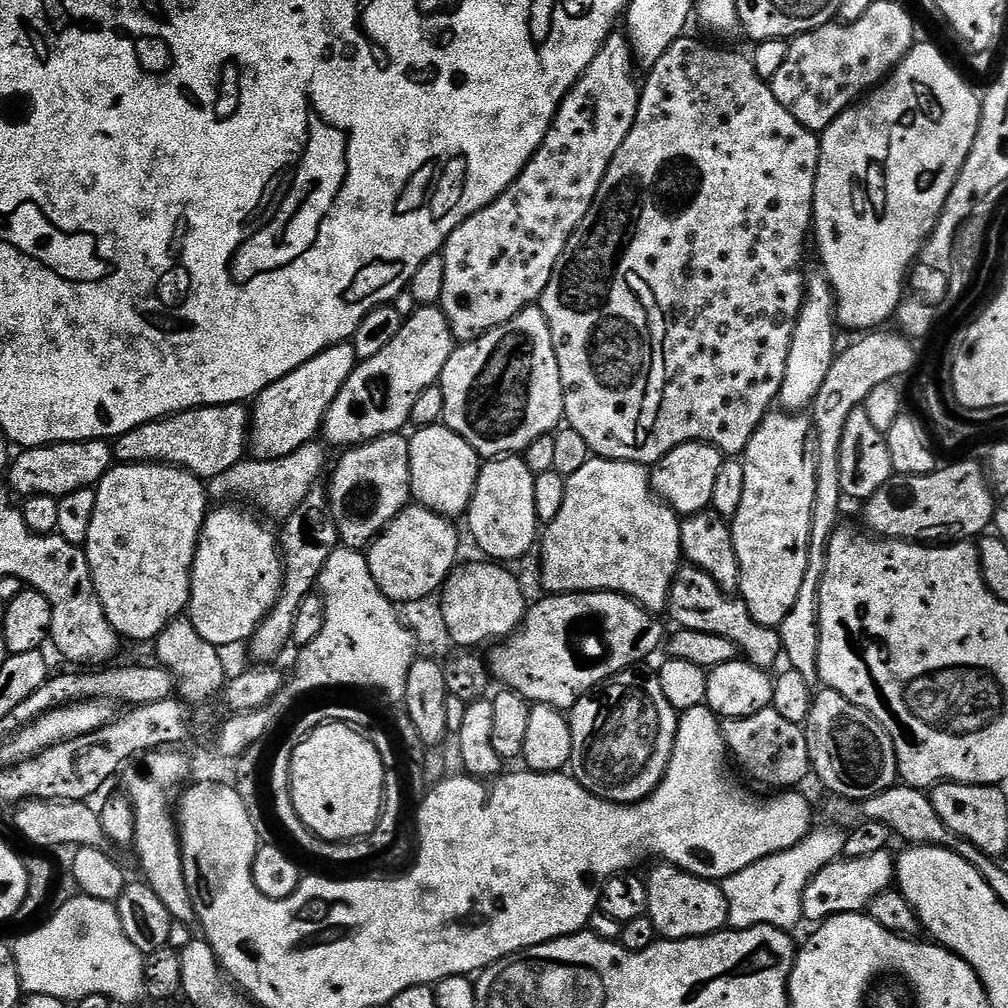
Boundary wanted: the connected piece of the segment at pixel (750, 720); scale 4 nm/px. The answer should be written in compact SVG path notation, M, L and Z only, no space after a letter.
M763 708L758 710L758 714L750 714L746 718L724 720L722 727L731 759L744 767L746 775L772 788L768 790L792 790L810 776L812 763L804 729L782 718L778 710Z

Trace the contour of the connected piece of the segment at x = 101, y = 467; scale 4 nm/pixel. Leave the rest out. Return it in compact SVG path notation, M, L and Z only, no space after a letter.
M68 440L64 444L44 444L41 448L26 448L19 453L21 456L11 461L7 469L7 483L17 497L55 496L57 498L70 494L74 490L91 488L99 484L108 469L114 464L114 448L108 440Z

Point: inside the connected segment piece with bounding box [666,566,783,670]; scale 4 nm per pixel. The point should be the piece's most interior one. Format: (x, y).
(696, 602)

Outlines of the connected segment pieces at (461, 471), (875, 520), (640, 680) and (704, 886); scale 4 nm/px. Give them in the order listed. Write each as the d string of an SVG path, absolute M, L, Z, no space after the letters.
M442 422L416 428L413 433L408 440L411 499L440 516L463 517L472 501L482 458L472 449L470 442L466 442L466 438L462 438Z
M964 460L949 468L937 467L925 476L893 475L863 508L863 527L877 537L916 542L928 532L929 541L956 542L989 531L994 520L994 492L985 469L972 460Z
M625 670L619 672L617 676L587 692L582 699L570 710L568 716L568 725L570 726L570 734L572 735L572 763L570 765L571 775L576 781L584 787L587 792L591 792L594 796L601 796L603 800L610 800L614 804L639 804L642 800L647 800L652 795L652 791L662 782L662 778L668 769L668 763L672 757L674 750L674 738L676 737L676 721L678 713L676 709L670 706L670 702L666 702L666 694L662 694L662 686L660 685L659 675L655 671L640 672L644 670Z
M663 862L649 876L648 917L654 922L657 937L665 940L689 940L721 931L728 922L728 907L723 887L717 881L703 880L694 874Z

